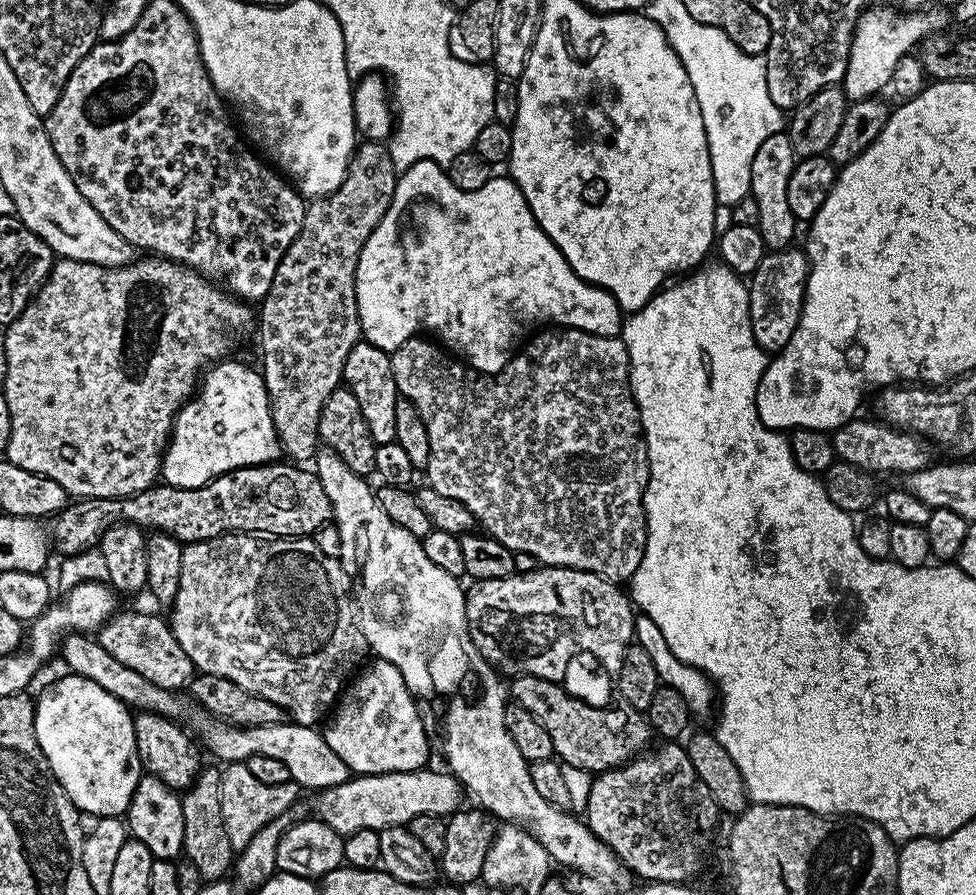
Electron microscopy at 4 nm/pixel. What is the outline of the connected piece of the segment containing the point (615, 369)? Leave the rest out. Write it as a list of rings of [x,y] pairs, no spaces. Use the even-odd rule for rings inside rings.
[[[552,326],[547,330],[537,331],[517,351],[503,372],[495,374],[477,372],[476,369],[465,366],[459,359],[453,358],[443,347],[435,348],[431,342],[433,343],[428,338],[413,338],[391,353],[397,393],[410,401],[418,414],[422,414],[422,422],[426,422],[426,434],[430,434],[430,458],[426,469],[430,487],[438,490],[438,494],[467,508],[475,519],[477,516],[481,524],[479,527],[487,535],[502,542],[502,546],[509,548],[513,554],[521,557],[533,556],[536,562],[550,568],[577,568],[613,582],[631,581],[632,575],[642,562],[648,537],[648,519],[644,517],[644,491],[648,485],[648,447],[640,426],[640,407],[632,397],[634,382],[630,378],[630,356],[623,339],[620,336],[590,334],[577,328]]]

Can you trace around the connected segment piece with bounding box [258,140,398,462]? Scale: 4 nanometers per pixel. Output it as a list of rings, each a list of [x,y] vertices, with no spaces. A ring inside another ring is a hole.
[[[375,140],[357,143],[356,151],[352,153],[348,169],[342,178],[342,186],[338,186],[338,190],[334,190],[329,196],[315,197],[305,207],[302,226],[294,242],[290,242],[282,262],[278,262],[278,270],[274,270],[274,282],[270,290],[259,301],[259,367],[262,369],[268,398],[272,402],[276,437],[280,439],[283,455],[289,461],[308,462],[315,457],[322,406],[326,406],[326,398],[330,398],[330,394],[341,387],[346,358],[350,358],[350,350],[361,343],[360,315],[356,301],[358,258],[362,254],[362,246],[366,246],[366,238],[374,234],[374,226],[382,222],[382,214],[386,214],[394,198],[397,179],[398,173],[388,153],[387,143]]]

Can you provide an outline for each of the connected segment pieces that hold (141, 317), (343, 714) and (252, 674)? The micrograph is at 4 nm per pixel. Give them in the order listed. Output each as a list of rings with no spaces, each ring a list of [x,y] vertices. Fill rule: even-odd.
[[[137,258],[131,264],[123,264],[117,268],[107,268],[106,266],[98,266],[90,262],[78,262],[77,260],[57,259],[53,263],[50,274],[44,279],[44,284],[36,291],[32,301],[22,310],[22,314],[18,314],[18,318],[14,318],[14,322],[7,325],[3,329],[2,343],[6,346],[6,378],[2,381],[2,390],[6,394],[6,402],[10,405],[10,442],[6,449],[6,459],[14,466],[22,466],[22,470],[30,470],[34,474],[42,474],[46,478],[50,478],[54,482],[58,482],[58,486],[62,486],[62,490],[66,490],[69,497],[87,498],[90,500],[118,500],[121,496],[133,496],[142,490],[153,487],[157,483],[158,477],[162,472],[162,461],[164,458],[164,450],[168,447],[168,441],[172,439],[172,427],[176,424],[176,415],[180,413],[181,408],[192,399],[198,388],[198,377],[209,366],[225,359],[229,355],[228,352],[228,336],[224,331],[229,328],[232,332],[240,332],[243,328],[253,327],[254,312],[252,312],[245,301],[229,294],[223,287],[217,286],[213,281],[206,279],[199,272],[188,268],[184,264],[178,264],[175,260],[165,260],[163,258]]]
[[[379,658],[373,661],[339,697],[327,721],[328,728],[323,729],[326,742],[330,742],[330,750],[346,762],[352,774],[377,776],[383,772],[419,772],[427,765],[424,763],[428,760],[430,732],[420,714],[418,701],[411,692],[402,690],[395,666]]]
[[[223,532],[209,540],[185,544],[182,578],[178,578],[178,594],[170,611],[174,638],[186,650],[197,673],[209,672],[238,682],[255,696],[282,706],[298,724],[319,725],[337,703],[346,684],[344,676],[351,677],[357,671],[356,663],[370,652],[360,629],[350,578],[339,559],[322,554],[312,538],[261,538]]]

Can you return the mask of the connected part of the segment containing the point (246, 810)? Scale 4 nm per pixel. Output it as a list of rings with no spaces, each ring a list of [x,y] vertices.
[[[232,762],[221,771],[222,782],[222,822],[226,822],[226,835],[230,838],[233,850],[244,848],[274,818],[289,811],[292,803],[302,795],[302,789],[295,780],[287,780],[278,786],[266,786],[266,782],[258,782],[254,774],[250,774],[247,763]]]

